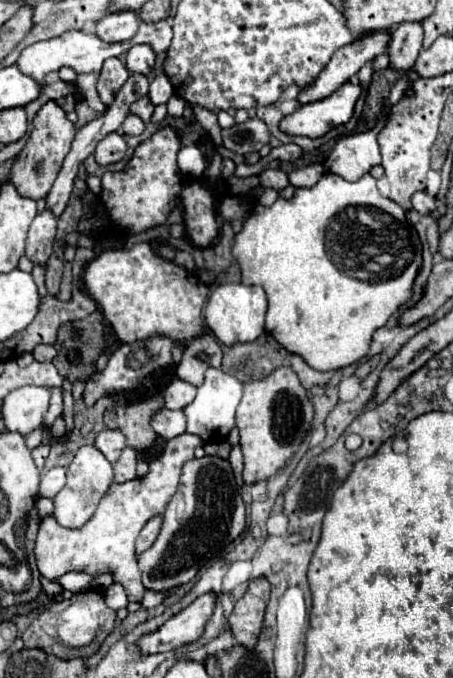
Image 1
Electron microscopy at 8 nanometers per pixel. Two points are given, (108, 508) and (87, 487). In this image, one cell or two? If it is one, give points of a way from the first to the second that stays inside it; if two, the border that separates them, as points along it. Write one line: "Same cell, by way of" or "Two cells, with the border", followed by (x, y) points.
Two cells, with the border (74, 530), (82, 529), (90, 521), (90, 518), (92, 518), (97, 510), (98, 504), (100, 504), (106, 492), (114, 483)

